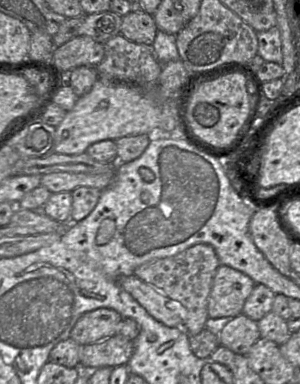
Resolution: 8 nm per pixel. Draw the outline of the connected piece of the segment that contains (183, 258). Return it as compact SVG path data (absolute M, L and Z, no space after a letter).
M198 243L176 255L143 263L134 270L133 275L152 284L169 298L180 302L187 310L182 328L189 335L196 335L206 328L205 323L209 318L208 296L219 265L214 248L206 243Z

